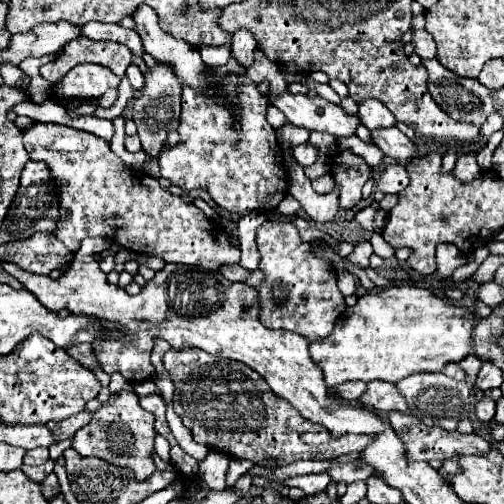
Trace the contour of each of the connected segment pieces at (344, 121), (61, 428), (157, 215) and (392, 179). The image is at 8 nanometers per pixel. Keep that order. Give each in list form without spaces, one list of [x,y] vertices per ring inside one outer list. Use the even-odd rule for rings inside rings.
[[[287,91],[277,101],[271,103],[279,107],[293,125],[303,127],[307,131],[323,131],[333,135],[335,139],[355,135],[357,127],[361,125],[359,115],[349,115],[343,111],[341,105],[329,103],[319,95],[307,97],[307,95],[291,95]]]
[[[81,411],[61,423],[55,423],[55,421],[49,421],[47,423],[47,429],[53,433],[55,437],[55,443],[61,443],[65,439],[71,439],[75,435],[75,431],[79,431],[81,427],[85,427],[87,423],[91,421],[91,413],[89,411]]]
[[[33,123],[33,127],[25,131],[23,141],[25,141],[25,149],[29,151],[29,157],[35,161],[45,161],[51,169],[53,179],[59,185],[61,217],[57,223],[55,237],[63,241],[69,251],[75,253],[85,237],[109,237],[109,239],[115,239],[125,249],[131,249],[143,255],[155,255],[167,263],[199,265],[209,271],[219,271],[223,265],[239,263],[241,249],[239,245],[233,245],[231,241],[227,241],[225,229],[221,229],[217,223],[205,217],[205,213],[195,205],[185,203],[181,197],[161,189],[155,177],[141,171],[133,171],[129,167],[125,169],[123,161],[117,155],[113,155],[105,139],[95,137],[87,131],[65,127],[65,125]]]
[[[389,165],[377,181],[377,189],[381,193],[401,193],[409,185],[409,177],[403,165]]]

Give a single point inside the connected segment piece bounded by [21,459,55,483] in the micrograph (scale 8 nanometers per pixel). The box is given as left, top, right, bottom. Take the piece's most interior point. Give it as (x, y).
(37, 474)

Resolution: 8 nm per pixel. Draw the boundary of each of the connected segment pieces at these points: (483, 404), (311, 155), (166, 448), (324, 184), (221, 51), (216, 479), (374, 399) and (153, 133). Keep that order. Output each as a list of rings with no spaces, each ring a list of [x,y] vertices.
[[[483,397],[483,399],[477,403],[477,419],[487,423],[487,421],[493,419],[493,413],[495,413],[495,401]]]
[[[303,143],[303,145],[293,147],[293,157],[299,165],[313,165],[317,159],[317,149],[311,147],[309,143]]]
[[[162,435],[155,437],[155,451],[162,460],[170,461],[170,445]]]
[[[329,173],[313,181],[313,189],[315,189],[317,193],[331,193],[333,187],[335,187],[335,181],[333,181],[333,177],[331,177]]]
[[[225,45],[225,47],[201,47],[199,53],[209,67],[221,67],[221,65],[227,65],[225,61],[229,61],[231,49],[229,49],[229,45]]]
[[[209,451],[209,455],[201,461],[199,465],[199,477],[207,481],[207,485],[213,491],[221,493],[225,491],[225,475],[229,471],[229,457],[217,453],[217,451]]]
[[[387,381],[367,383],[367,391],[359,397],[359,401],[377,409],[377,411],[381,411],[381,413],[387,413],[387,411],[409,413],[405,397],[401,397],[397,387],[393,383],[387,383]]]
[[[161,63],[155,65],[145,77],[145,87],[139,99],[133,103],[133,121],[137,125],[137,133],[143,145],[143,151],[151,157],[155,157],[163,145],[167,131],[177,131],[179,125],[179,109],[181,109],[181,83],[173,75],[173,71]]]

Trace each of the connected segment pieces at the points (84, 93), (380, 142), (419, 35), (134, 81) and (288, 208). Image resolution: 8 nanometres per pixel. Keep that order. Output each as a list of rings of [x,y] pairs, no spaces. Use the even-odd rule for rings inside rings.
[[[83,63],[73,67],[61,81],[51,85],[51,101],[71,103],[71,101],[95,101],[107,89],[117,87],[119,79],[111,69],[95,63]]]
[[[397,127],[393,129],[377,129],[373,131],[373,139],[375,139],[375,145],[389,157],[401,161],[401,163],[407,163],[407,161],[413,161],[417,159],[417,151],[419,147],[407,139],[405,133],[401,133]]]
[[[415,29],[415,33],[413,33],[413,45],[415,45],[417,55],[419,55],[423,61],[429,61],[429,59],[435,59],[435,57],[437,57],[435,41],[433,41],[433,37],[429,37],[427,31],[417,31],[417,29]]]
[[[131,63],[127,67],[127,79],[129,79],[133,89],[141,89],[143,87],[143,75],[141,75],[141,71],[139,71],[139,67],[135,63]]]
[[[286,194],[277,207],[277,210],[284,215],[293,215],[301,208],[299,202],[290,194]]]

